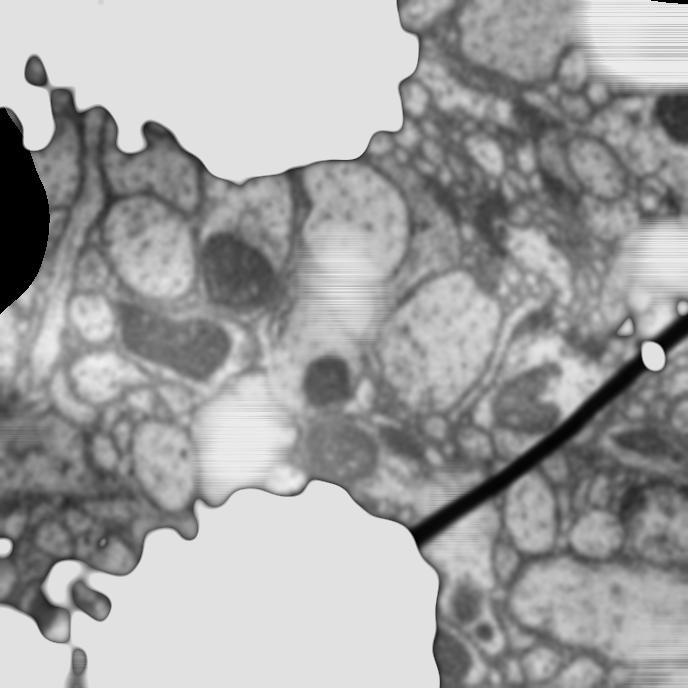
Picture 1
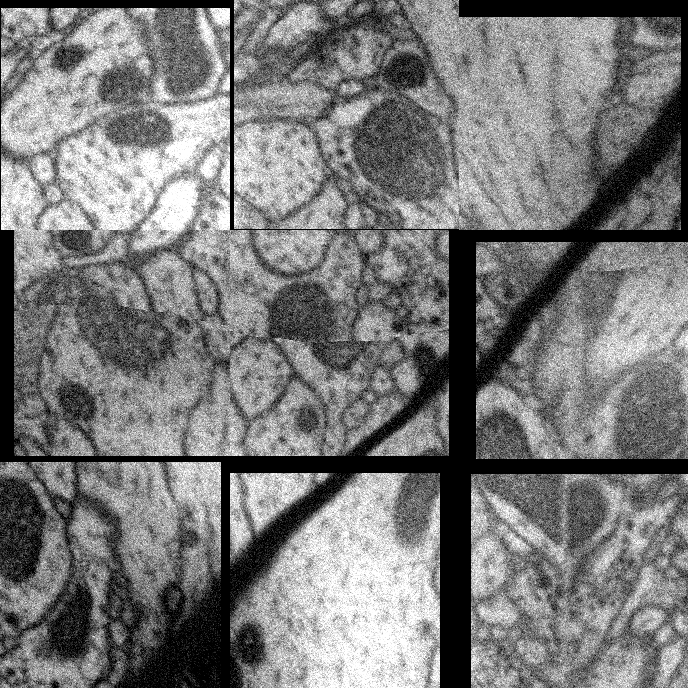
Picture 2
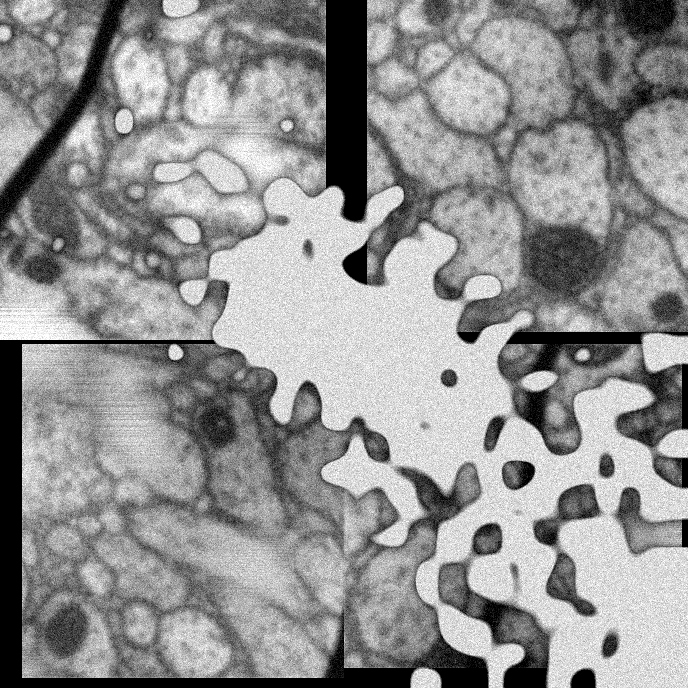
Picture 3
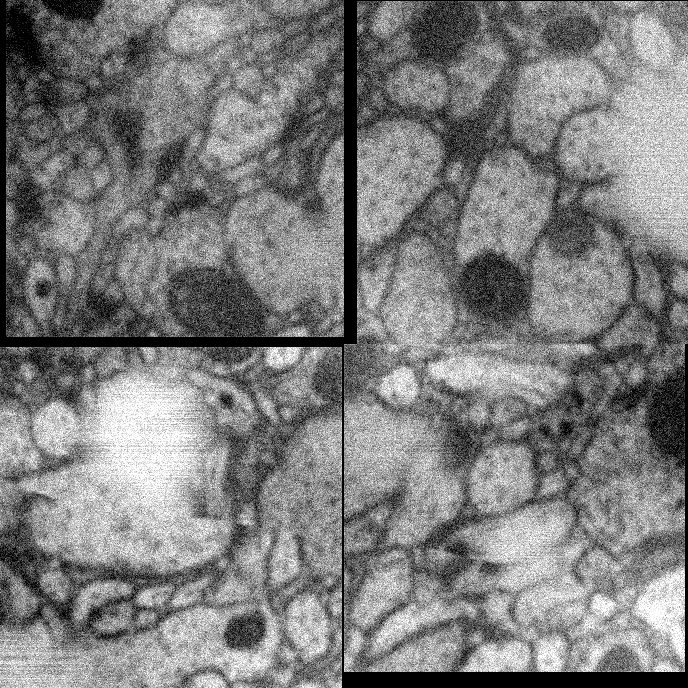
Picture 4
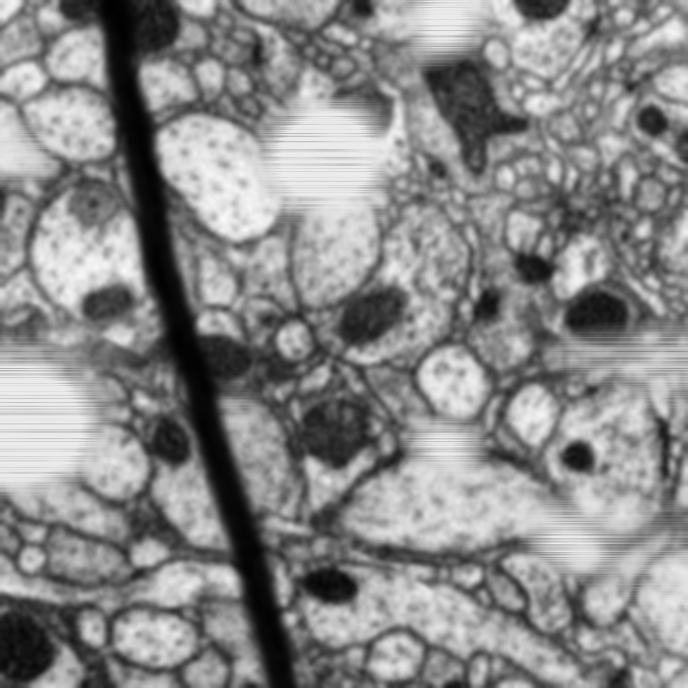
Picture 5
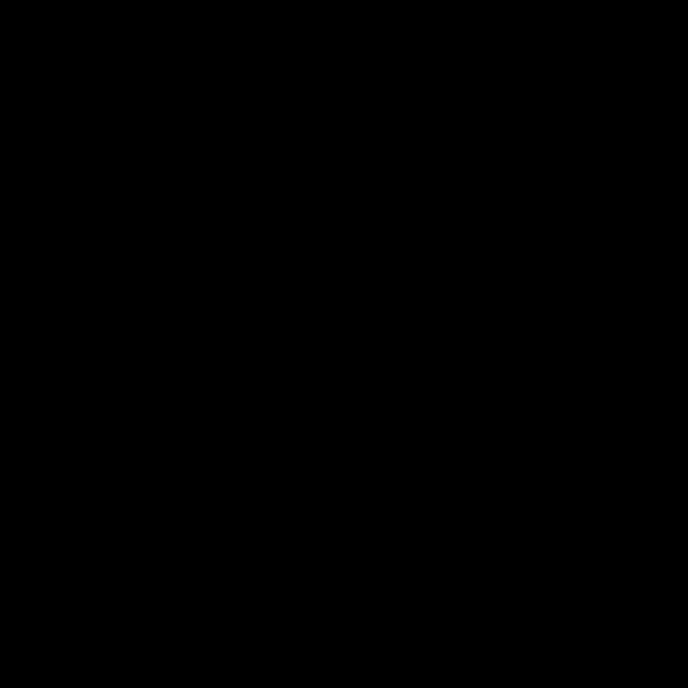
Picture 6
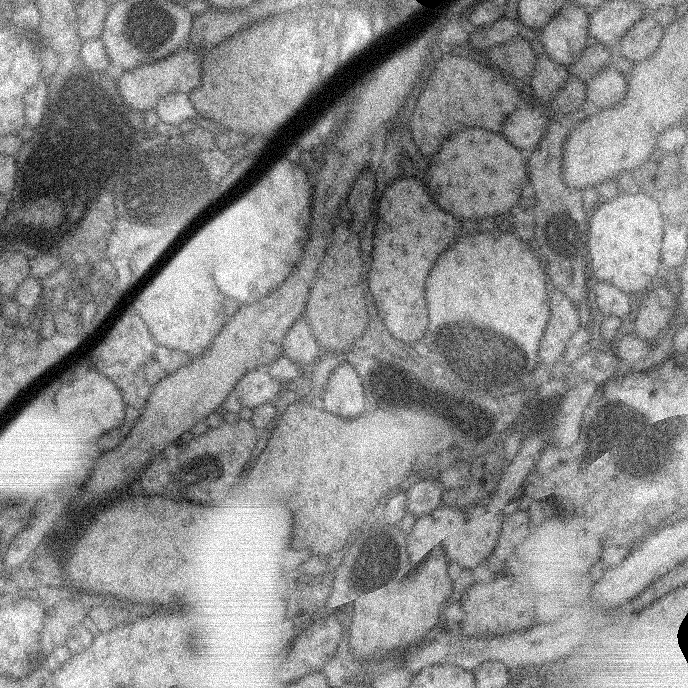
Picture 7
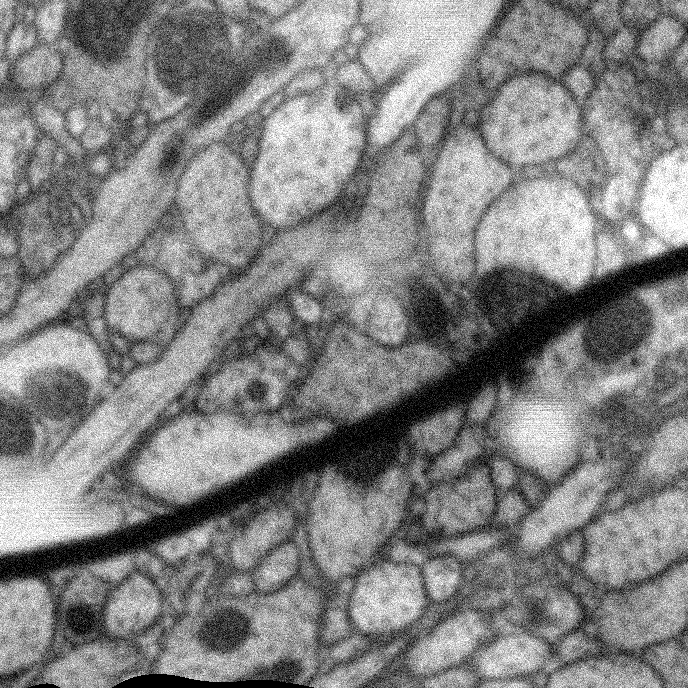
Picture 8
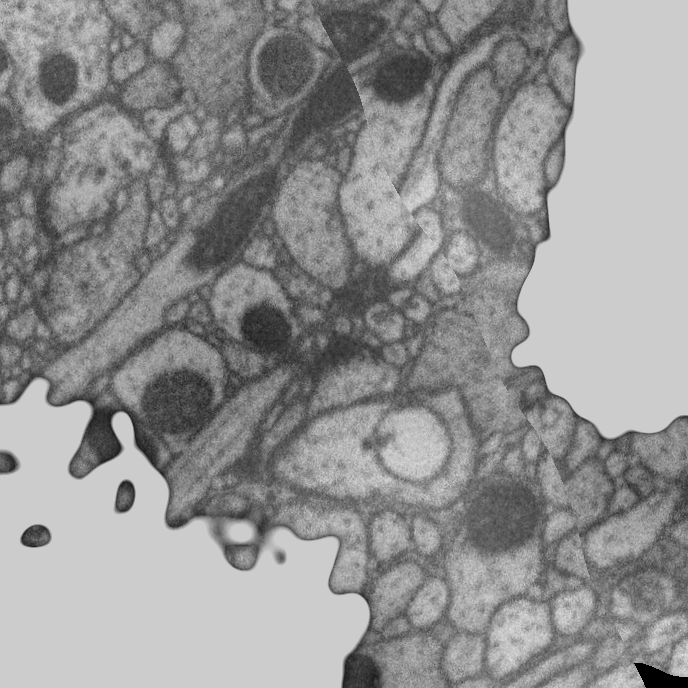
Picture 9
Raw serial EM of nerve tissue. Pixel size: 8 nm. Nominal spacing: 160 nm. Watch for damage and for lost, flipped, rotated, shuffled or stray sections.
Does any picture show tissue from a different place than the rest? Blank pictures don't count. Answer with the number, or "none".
2

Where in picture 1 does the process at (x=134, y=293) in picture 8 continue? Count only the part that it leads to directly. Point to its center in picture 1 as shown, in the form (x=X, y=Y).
(x=531, y=515)

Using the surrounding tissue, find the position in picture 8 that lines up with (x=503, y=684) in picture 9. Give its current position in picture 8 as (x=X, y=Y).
(x=358, y=651)

